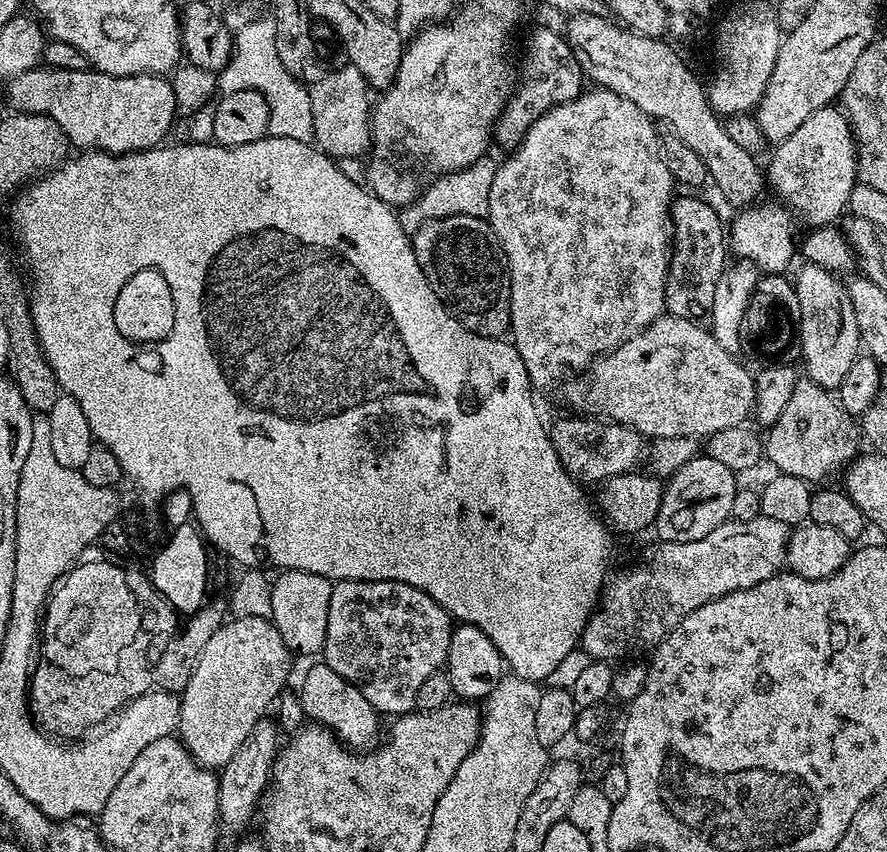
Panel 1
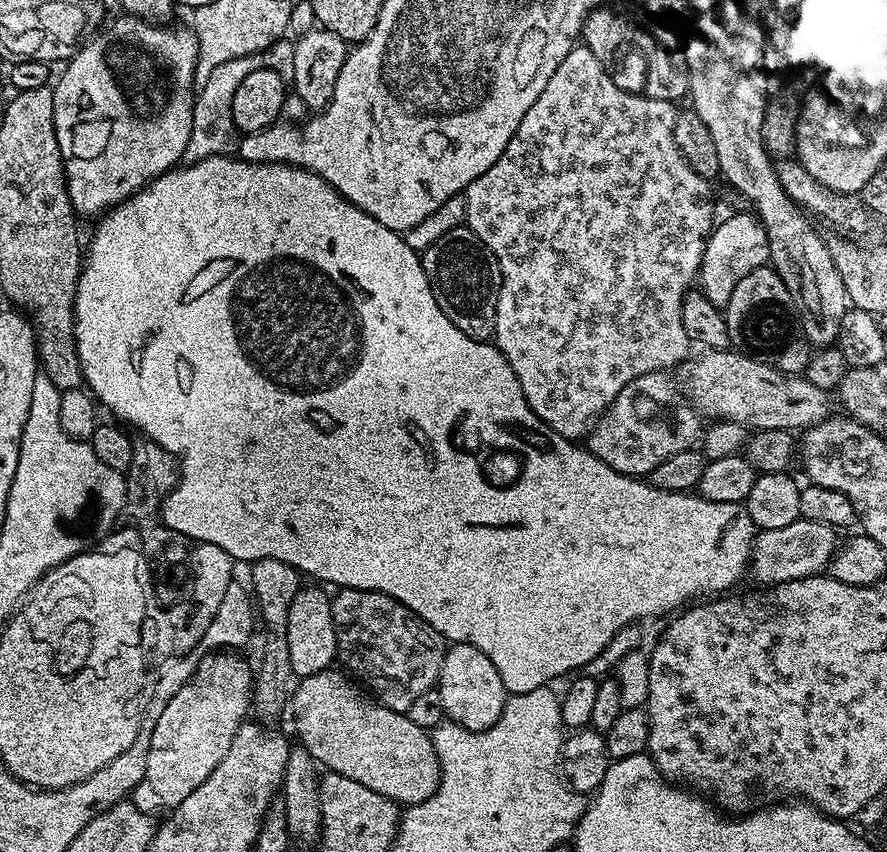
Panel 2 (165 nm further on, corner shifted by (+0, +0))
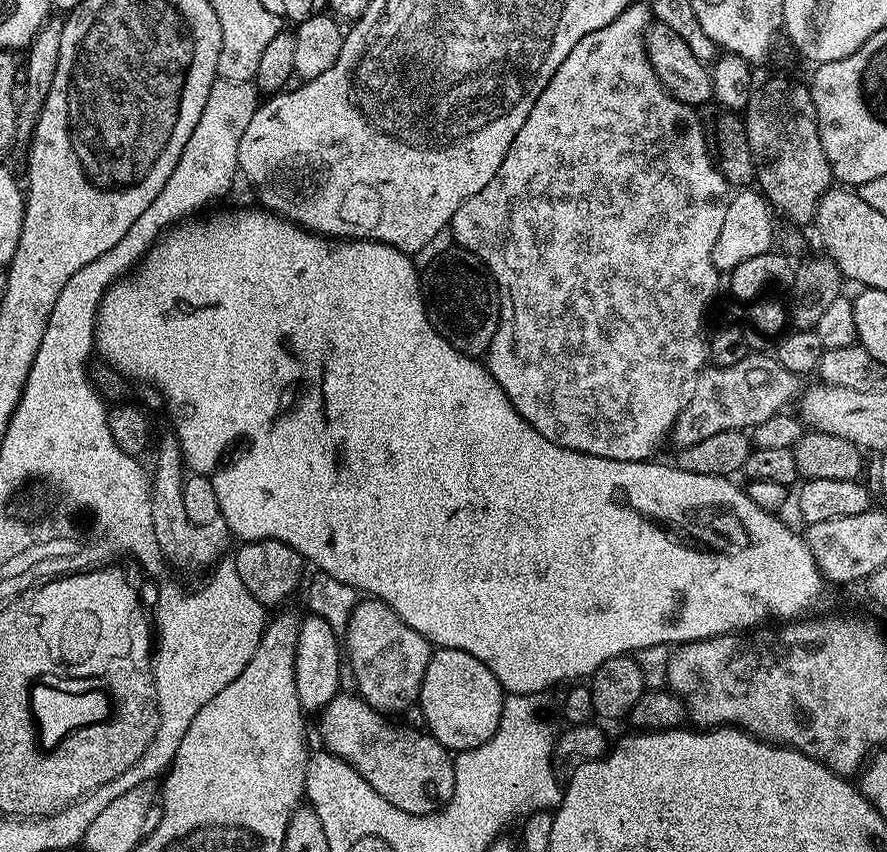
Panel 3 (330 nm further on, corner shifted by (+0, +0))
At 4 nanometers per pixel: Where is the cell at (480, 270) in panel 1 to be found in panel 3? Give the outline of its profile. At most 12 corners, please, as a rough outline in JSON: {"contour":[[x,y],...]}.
{"contour":[[445,247],[422,268],[424,311],[450,346],[487,353],[500,321],[488,269]]}

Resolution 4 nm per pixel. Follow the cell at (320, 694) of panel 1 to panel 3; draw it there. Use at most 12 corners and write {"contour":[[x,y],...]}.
{"contour":[[337,694],[323,747],[415,816],[452,797],[454,760],[427,731]]}

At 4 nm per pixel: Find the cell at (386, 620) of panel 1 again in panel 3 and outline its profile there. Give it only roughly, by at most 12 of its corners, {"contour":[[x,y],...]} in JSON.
{"contour":[[357,599],[342,631],[375,712],[419,701],[433,645],[390,606]]}

